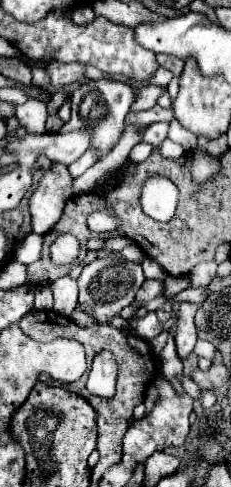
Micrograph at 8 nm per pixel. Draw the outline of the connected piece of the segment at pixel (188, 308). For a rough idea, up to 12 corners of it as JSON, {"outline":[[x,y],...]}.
{"outline":[[180,303],[176,321],[178,355],[186,359],[198,341],[196,305]]}

